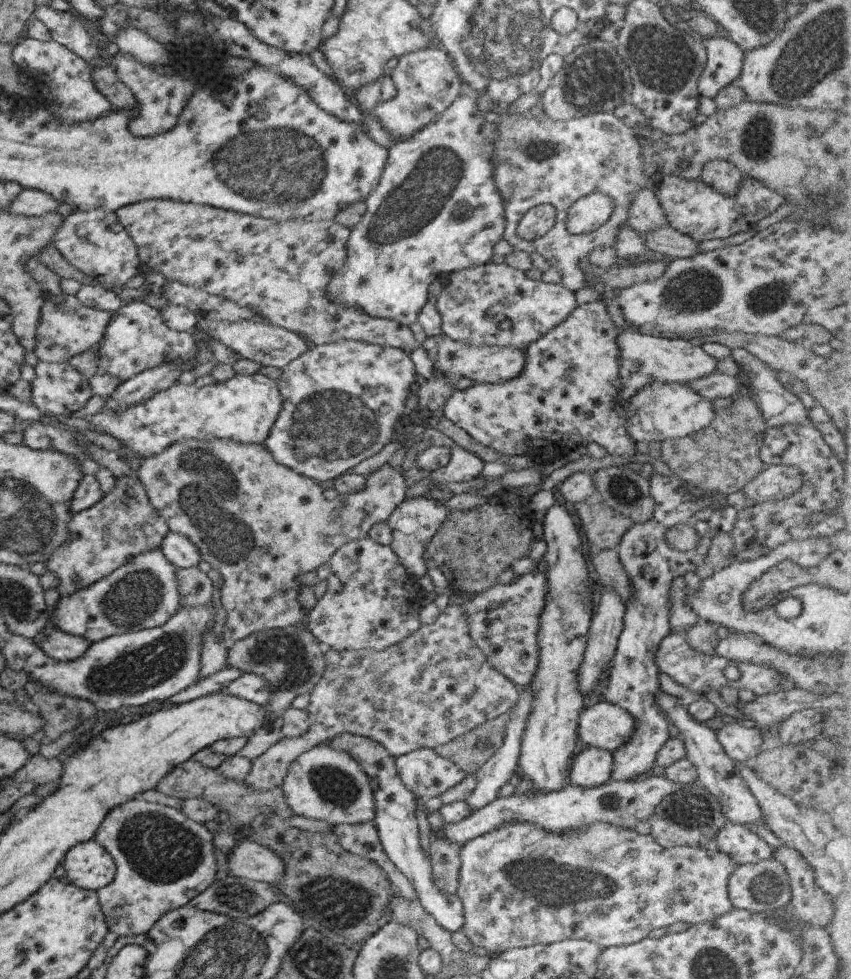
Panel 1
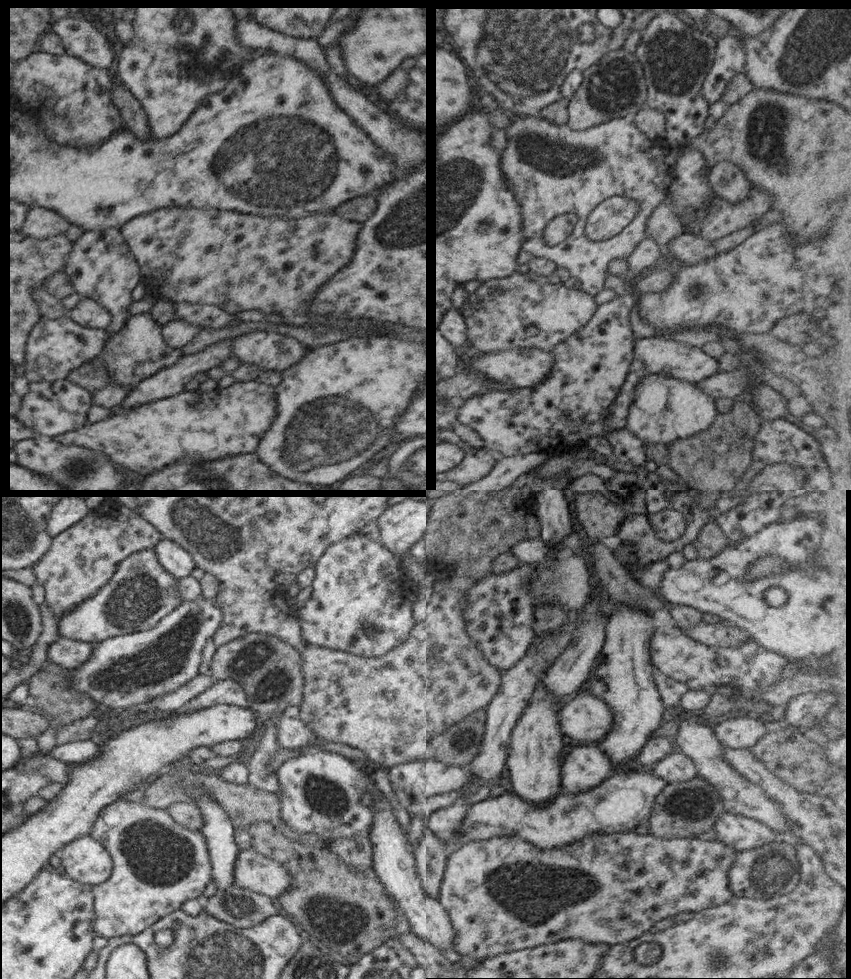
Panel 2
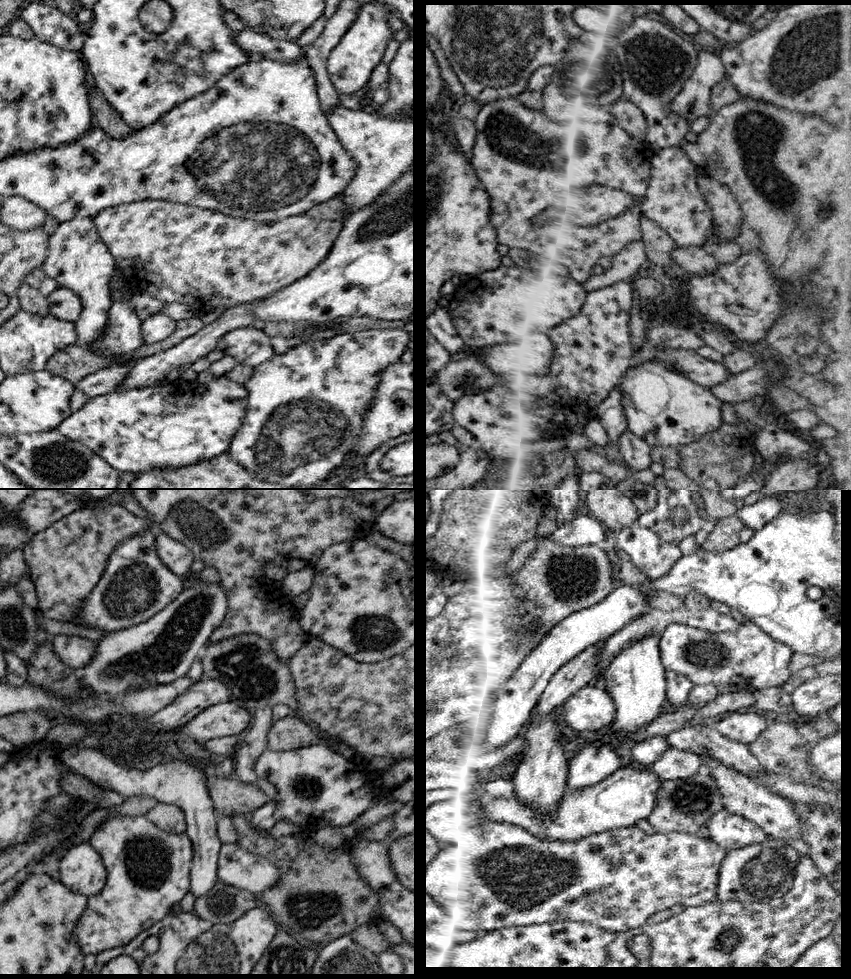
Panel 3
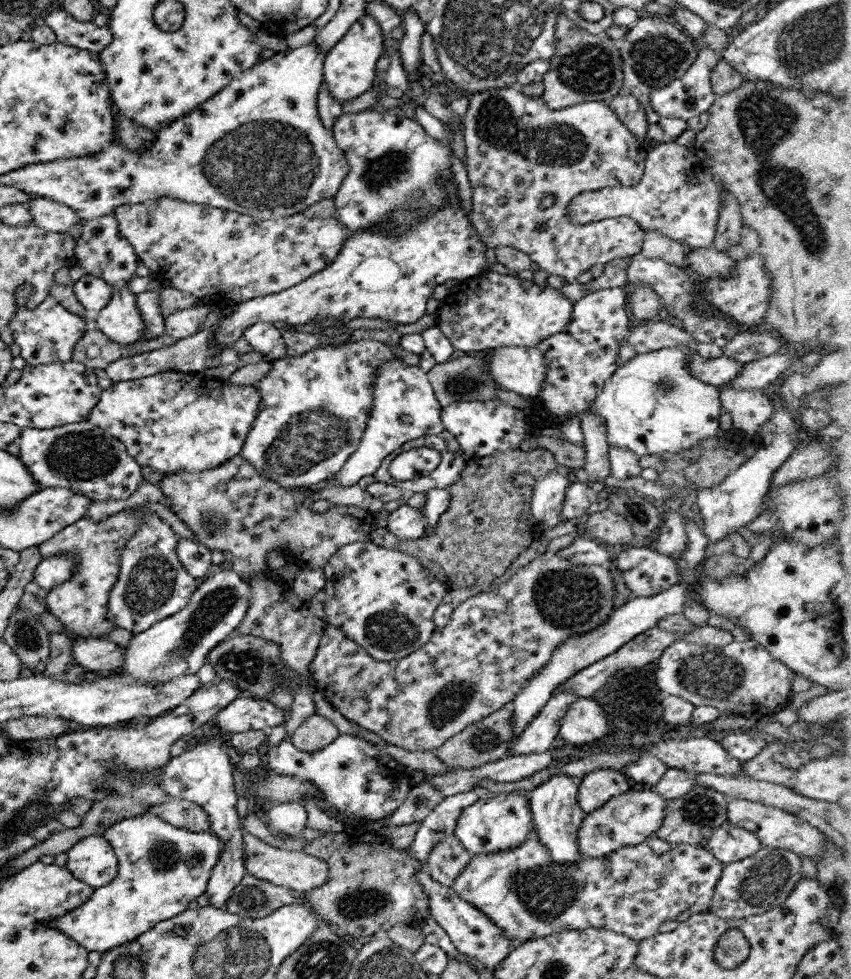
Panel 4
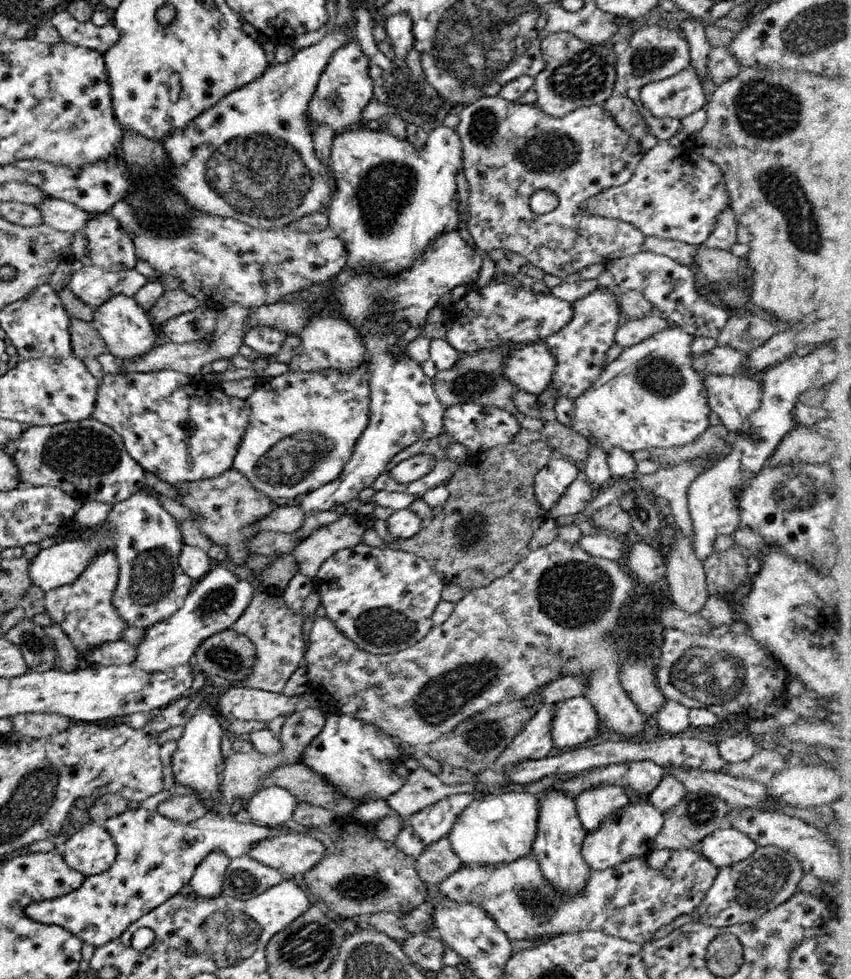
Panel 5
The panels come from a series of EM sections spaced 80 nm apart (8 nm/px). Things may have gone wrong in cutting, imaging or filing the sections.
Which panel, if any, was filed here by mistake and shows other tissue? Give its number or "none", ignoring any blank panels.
none

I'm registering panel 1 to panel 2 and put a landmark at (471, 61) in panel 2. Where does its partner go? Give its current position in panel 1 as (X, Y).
(448, 50)

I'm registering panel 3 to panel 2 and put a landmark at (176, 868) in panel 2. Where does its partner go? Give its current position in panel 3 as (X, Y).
(163, 871)

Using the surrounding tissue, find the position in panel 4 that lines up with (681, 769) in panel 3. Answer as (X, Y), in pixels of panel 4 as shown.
(685, 784)

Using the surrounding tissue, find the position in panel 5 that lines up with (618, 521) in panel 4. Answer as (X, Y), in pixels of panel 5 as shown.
(620, 513)

